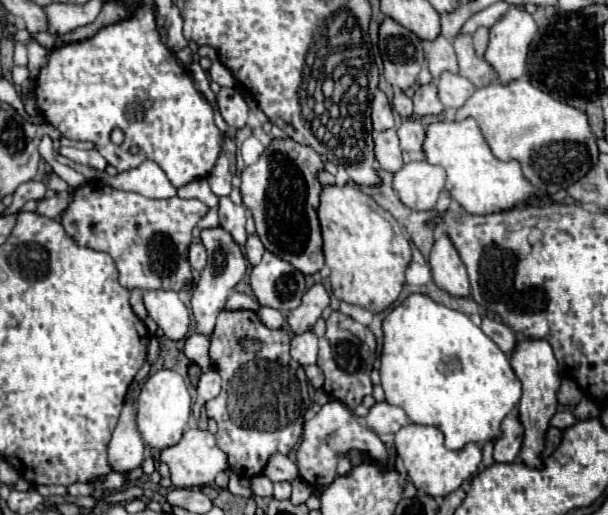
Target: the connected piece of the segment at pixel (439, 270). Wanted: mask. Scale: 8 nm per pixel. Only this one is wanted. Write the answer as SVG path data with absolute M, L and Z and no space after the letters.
M446 234L438 236L438 240L434 242L428 262L432 268L432 278L440 290L462 298L470 296L470 282L466 268Z

